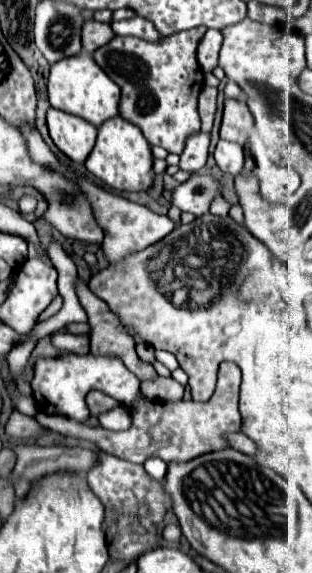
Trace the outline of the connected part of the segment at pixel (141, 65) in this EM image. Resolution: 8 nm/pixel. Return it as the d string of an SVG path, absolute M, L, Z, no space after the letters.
M191 28L165 36L159 42L115 36L107 46L93 52L95 62L121 88L119 114L139 126L151 146L161 146L171 154L181 154L187 138L201 130L197 98L205 76L197 62L197 46L205 32L203 28Z

